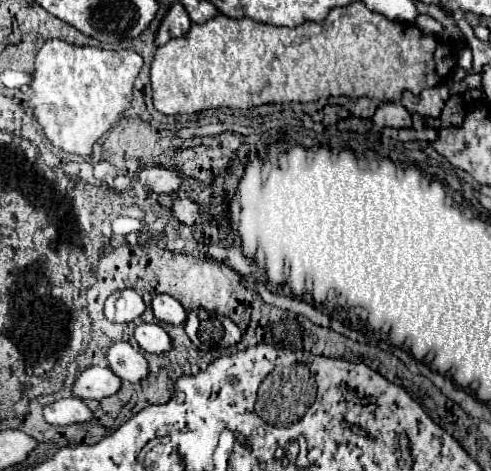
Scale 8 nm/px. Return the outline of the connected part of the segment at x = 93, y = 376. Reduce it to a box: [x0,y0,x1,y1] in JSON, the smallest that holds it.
[72,366,120,400]

